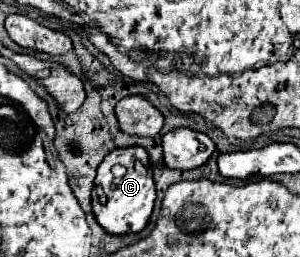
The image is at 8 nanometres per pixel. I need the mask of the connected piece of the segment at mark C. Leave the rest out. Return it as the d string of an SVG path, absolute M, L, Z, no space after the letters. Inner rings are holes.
M141 146L117 148L111 154L107 154L107 158L99 164L95 186L101 186L107 194L105 206L101 206L97 198L93 198L93 214L105 232L123 236L137 234L147 226L155 202L155 184L149 166L149 156Z

